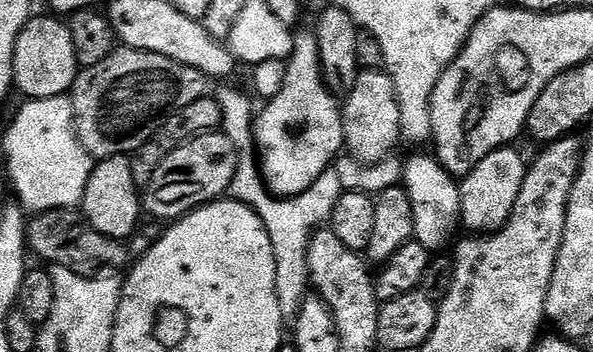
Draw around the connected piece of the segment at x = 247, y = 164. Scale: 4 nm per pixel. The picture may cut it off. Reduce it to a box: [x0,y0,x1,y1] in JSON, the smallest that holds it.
[216,84,344,294]

